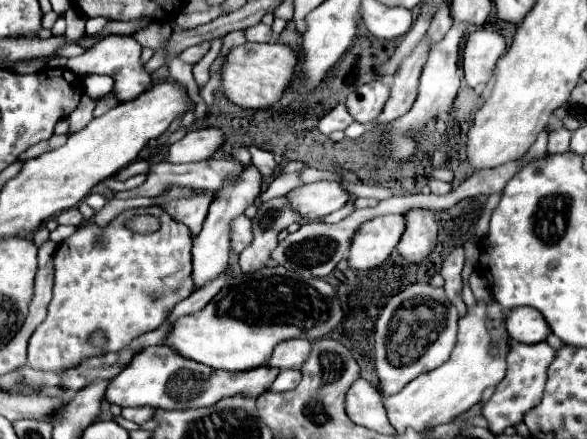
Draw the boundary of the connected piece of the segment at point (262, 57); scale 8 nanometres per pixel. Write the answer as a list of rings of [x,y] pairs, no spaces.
[[[245,43],[241,47],[235,47],[229,55],[227,55],[227,65],[223,67],[223,93],[229,101],[233,101],[239,107],[245,109],[267,109],[271,105],[275,105],[277,101],[283,99],[285,89],[289,87],[289,83],[295,77],[295,67],[297,67],[297,53],[281,43]]]

